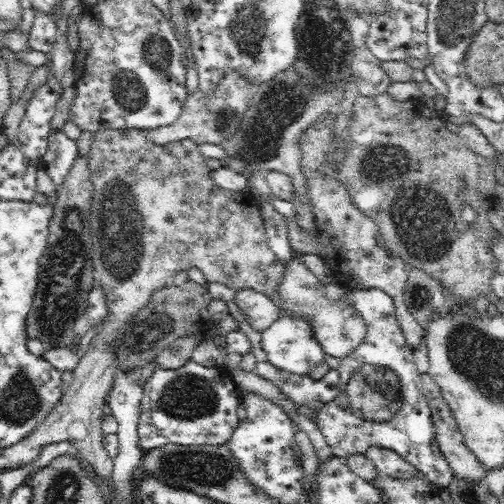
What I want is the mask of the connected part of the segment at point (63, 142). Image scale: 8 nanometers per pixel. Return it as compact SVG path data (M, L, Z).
M52 129L46 152L40 159L40 166L50 176L52 182L59 187L72 168L76 156L78 156L76 141L70 139L63 130Z

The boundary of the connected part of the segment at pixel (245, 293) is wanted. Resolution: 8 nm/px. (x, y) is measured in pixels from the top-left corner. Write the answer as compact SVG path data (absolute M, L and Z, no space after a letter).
M253 288L239 290L233 302L240 308L246 322L259 333L267 329L282 311L273 299Z

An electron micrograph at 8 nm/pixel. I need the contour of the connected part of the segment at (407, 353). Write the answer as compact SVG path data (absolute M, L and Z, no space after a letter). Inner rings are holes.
M346 288L344 299L354 307L366 321L367 336L360 346L343 358L338 370L338 396L332 402L326 402L317 412L316 424L325 436L334 456L346 458L350 454L365 454L371 447L392 449L402 458L411 462L420 473L438 487L448 487L453 478L446 457L436 440L436 430L428 401L422 392L421 373L414 363L414 350L409 348L395 315L392 297L380 289Z

